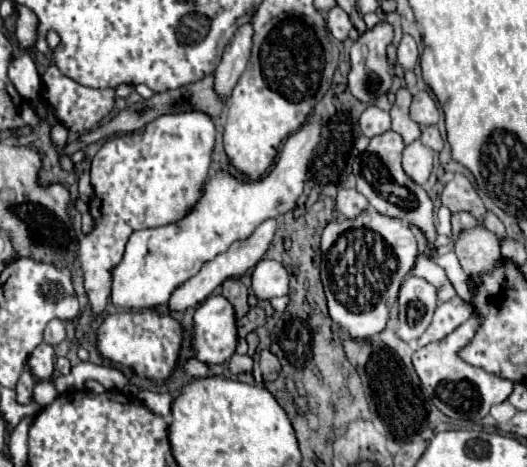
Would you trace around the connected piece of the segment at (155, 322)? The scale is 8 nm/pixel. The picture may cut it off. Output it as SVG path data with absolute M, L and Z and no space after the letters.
M134 310L134 312L114 312L102 320L102 326L98 328L98 352L104 358L110 358L116 364L122 364L124 370L132 370L138 376L146 376L150 380L156 380L158 384L164 384L164 380L172 374L176 360L178 360L178 346L182 340L182 328L180 324L170 318L168 314L158 314L154 310Z

